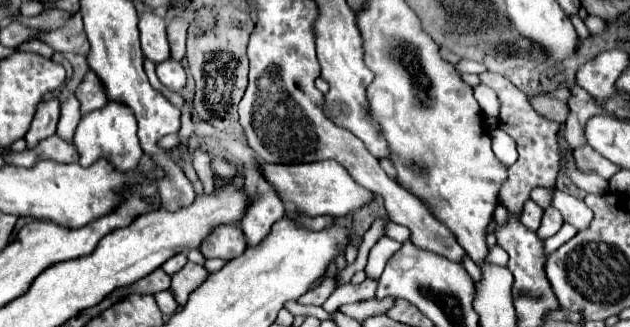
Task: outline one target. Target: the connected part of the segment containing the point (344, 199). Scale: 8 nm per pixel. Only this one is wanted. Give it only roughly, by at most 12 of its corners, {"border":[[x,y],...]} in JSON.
{"border":[[333,160],[261,164],[287,210],[333,218],[373,198]]}

